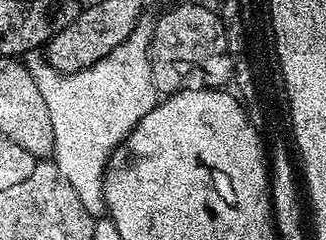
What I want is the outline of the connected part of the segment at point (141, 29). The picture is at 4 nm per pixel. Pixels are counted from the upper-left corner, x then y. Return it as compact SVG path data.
M153 20L138 21L132 35L128 35L116 51L108 51L104 59L75 73L58 73L42 55L30 55L24 61L32 79L36 79L36 87L40 87L40 95L44 95L48 115L52 115L52 160L60 175L72 183L72 191L76 191L80 203L84 203L84 211L96 219L107 216L106 200L102 194L102 174L107 160L125 142L134 125L144 119L144 115L148 115L160 100L156 83L152 83L150 66L153 34Z

